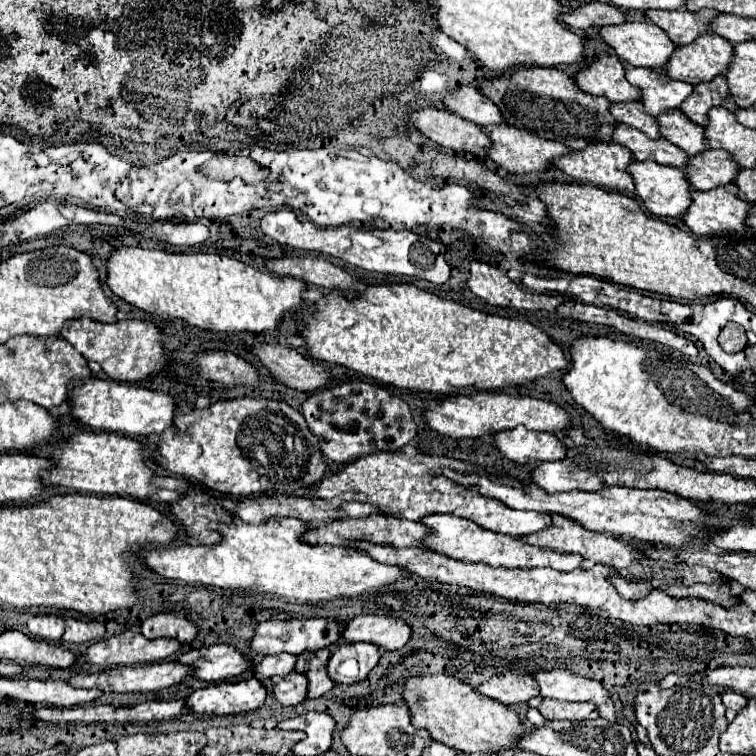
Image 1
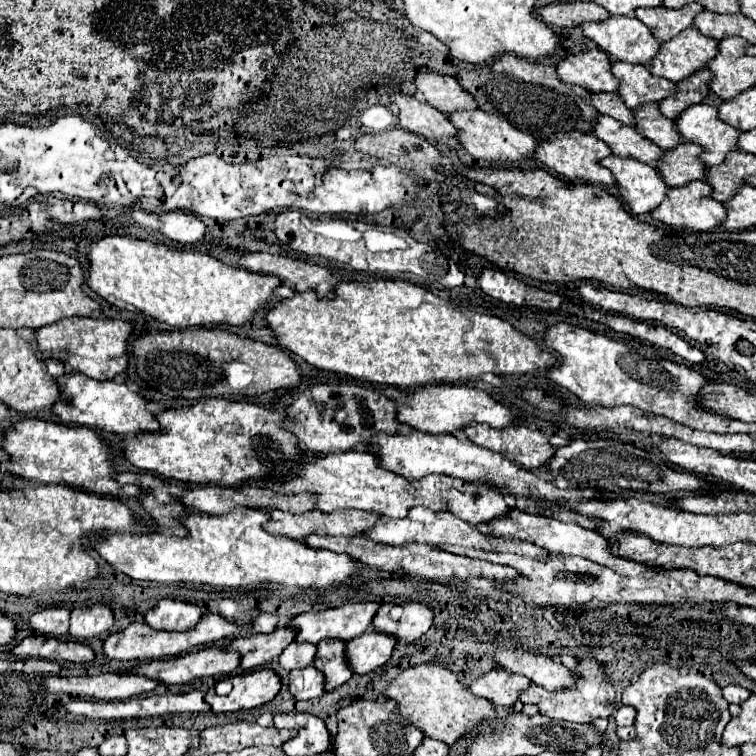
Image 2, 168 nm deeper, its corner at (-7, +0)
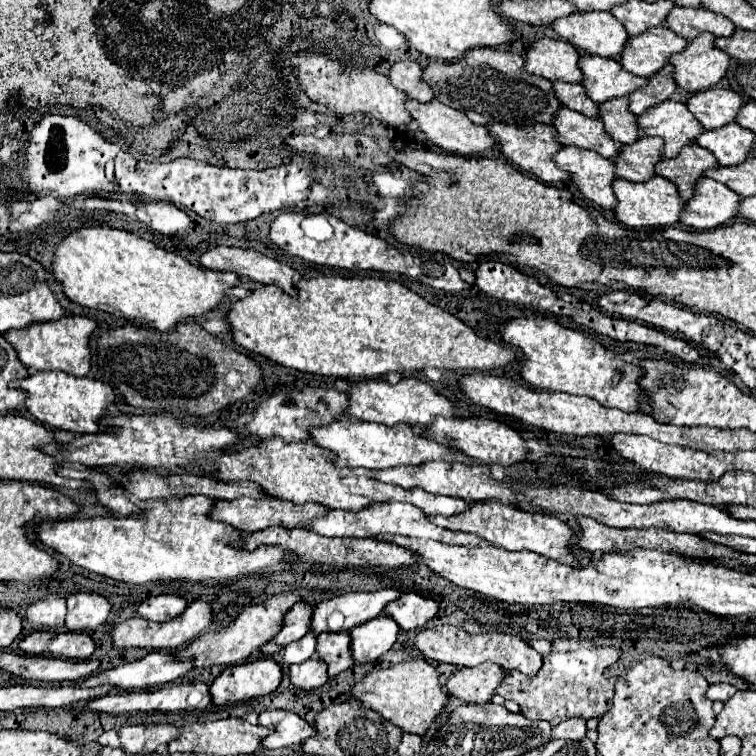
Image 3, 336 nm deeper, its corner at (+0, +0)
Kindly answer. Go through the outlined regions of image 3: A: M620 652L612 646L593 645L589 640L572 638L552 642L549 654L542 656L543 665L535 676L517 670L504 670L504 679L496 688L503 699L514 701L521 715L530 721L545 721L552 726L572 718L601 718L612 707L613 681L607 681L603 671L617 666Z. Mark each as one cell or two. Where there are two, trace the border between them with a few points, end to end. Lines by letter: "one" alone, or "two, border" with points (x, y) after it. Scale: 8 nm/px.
A: one

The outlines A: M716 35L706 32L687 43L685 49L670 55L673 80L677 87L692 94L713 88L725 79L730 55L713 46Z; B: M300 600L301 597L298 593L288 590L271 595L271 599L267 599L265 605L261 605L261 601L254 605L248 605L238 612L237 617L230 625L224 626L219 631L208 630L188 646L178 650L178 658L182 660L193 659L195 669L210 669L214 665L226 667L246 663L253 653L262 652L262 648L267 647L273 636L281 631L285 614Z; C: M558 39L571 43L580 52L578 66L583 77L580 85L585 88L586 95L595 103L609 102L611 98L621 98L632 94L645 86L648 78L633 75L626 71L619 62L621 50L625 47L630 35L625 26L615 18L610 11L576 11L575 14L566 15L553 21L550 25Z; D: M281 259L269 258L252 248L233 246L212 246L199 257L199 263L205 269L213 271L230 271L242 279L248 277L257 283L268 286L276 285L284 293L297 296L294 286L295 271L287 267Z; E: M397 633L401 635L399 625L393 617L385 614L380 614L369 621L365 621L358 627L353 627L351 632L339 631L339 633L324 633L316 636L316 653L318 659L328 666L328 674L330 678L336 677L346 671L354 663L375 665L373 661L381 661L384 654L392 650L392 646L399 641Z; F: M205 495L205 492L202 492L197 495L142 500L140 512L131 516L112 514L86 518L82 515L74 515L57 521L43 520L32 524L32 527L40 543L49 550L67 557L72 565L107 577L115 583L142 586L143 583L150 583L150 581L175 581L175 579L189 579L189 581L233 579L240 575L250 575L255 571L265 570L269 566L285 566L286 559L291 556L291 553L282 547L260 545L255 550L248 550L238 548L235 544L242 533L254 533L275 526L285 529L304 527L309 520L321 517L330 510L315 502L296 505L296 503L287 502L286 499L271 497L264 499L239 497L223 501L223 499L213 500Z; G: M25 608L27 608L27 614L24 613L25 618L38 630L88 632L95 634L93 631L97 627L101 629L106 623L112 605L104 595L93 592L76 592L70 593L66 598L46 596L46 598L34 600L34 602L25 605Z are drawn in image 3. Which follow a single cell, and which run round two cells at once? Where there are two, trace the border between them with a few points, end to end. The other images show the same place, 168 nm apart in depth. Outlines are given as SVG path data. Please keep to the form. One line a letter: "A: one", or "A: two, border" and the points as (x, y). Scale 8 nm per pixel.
A: one
B: one
C: two, border (581, 53), (595, 53), (617, 60)
D: one
E: two, border (350, 632), (349, 649), (355, 662)
F: two, border (214, 500), (212, 508), (207, 514), (211, 518), (226, 522), (242, 532)
G: two, border (66, 598), (66, 612), (63, 625), (65, 630)

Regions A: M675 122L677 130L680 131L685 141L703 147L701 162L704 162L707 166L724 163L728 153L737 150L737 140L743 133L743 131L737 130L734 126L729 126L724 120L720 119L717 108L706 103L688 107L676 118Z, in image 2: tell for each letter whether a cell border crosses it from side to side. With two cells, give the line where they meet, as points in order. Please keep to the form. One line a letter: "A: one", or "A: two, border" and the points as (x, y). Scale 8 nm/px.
A: one

